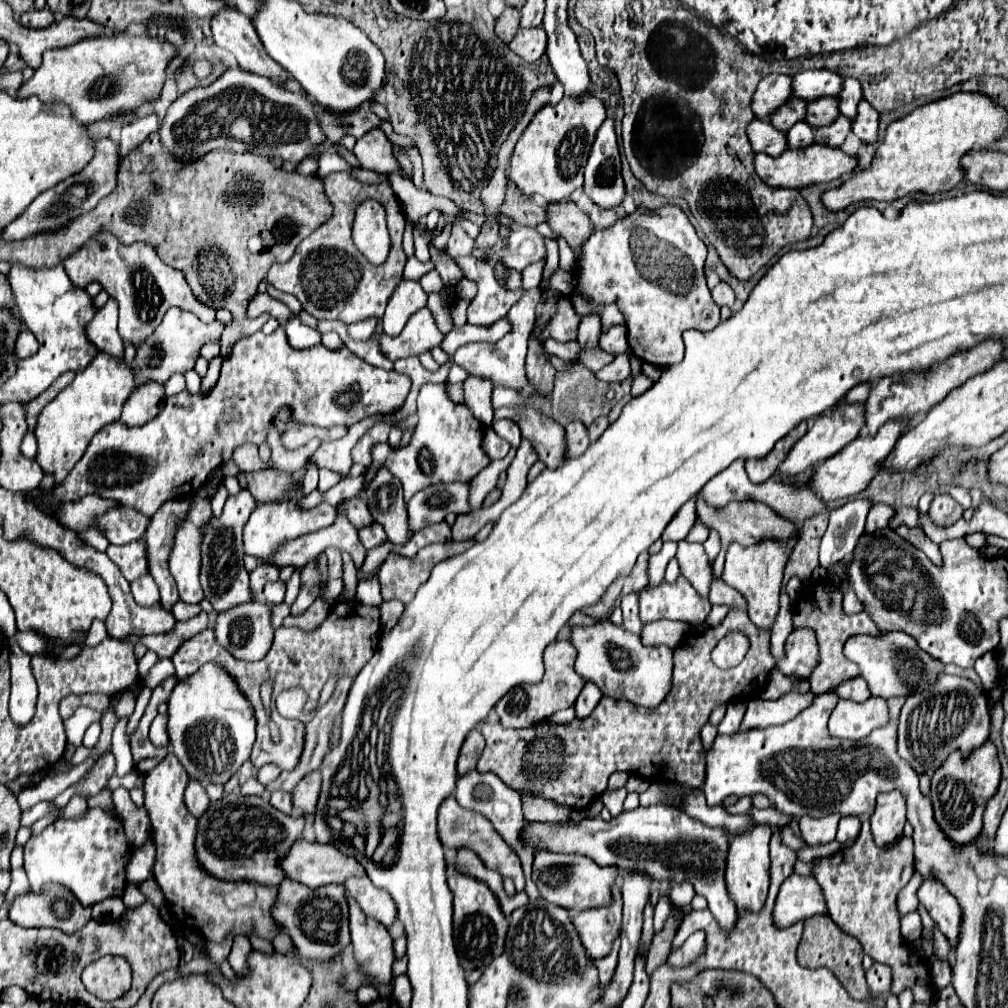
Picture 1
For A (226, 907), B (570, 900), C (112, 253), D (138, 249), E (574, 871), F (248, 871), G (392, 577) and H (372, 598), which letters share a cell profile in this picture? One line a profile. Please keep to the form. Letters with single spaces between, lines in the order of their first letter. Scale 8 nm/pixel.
A
B E
C D
F
G
H

